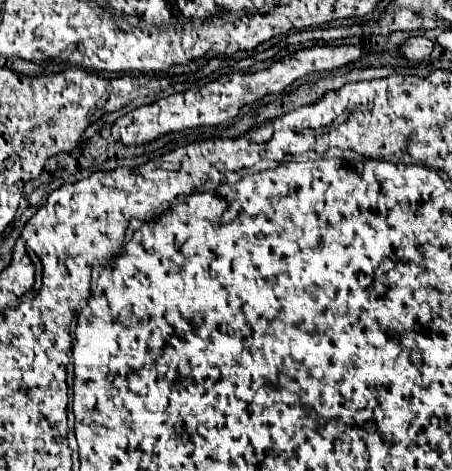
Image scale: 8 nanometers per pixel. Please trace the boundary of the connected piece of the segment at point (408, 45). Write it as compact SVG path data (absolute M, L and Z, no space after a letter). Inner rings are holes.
M412 36L404 42L404 46L400 48L400 56L406 56L408 60L412 62L420 62L424 58L430 56L434 44L430 38L424 38L424 36Z

